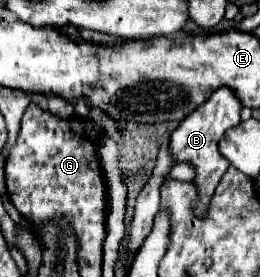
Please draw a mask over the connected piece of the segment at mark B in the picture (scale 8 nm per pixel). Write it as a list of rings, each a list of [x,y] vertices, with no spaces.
[[[221,87],[209,97],[209,101],[205,101],[205,105],[201,105],[201,109],[197,109],[197,113],[185,117],[185,121],[181,121],[181,125],[171,133],[171,151],[177,157],[177,161],[191,161],[197,167],[197,177],[195,177],[195,183],[199,187],[199,203],[195,207],[197,215],[203,215],[207,211],[213,189],[229,169],[229,161],[225,161],[225,157],[221,157],[221,153],[217,151],[217,141],[229,127],[241,123],[239,113],[241,113],[241,101],[237,101],[233,89]]]

